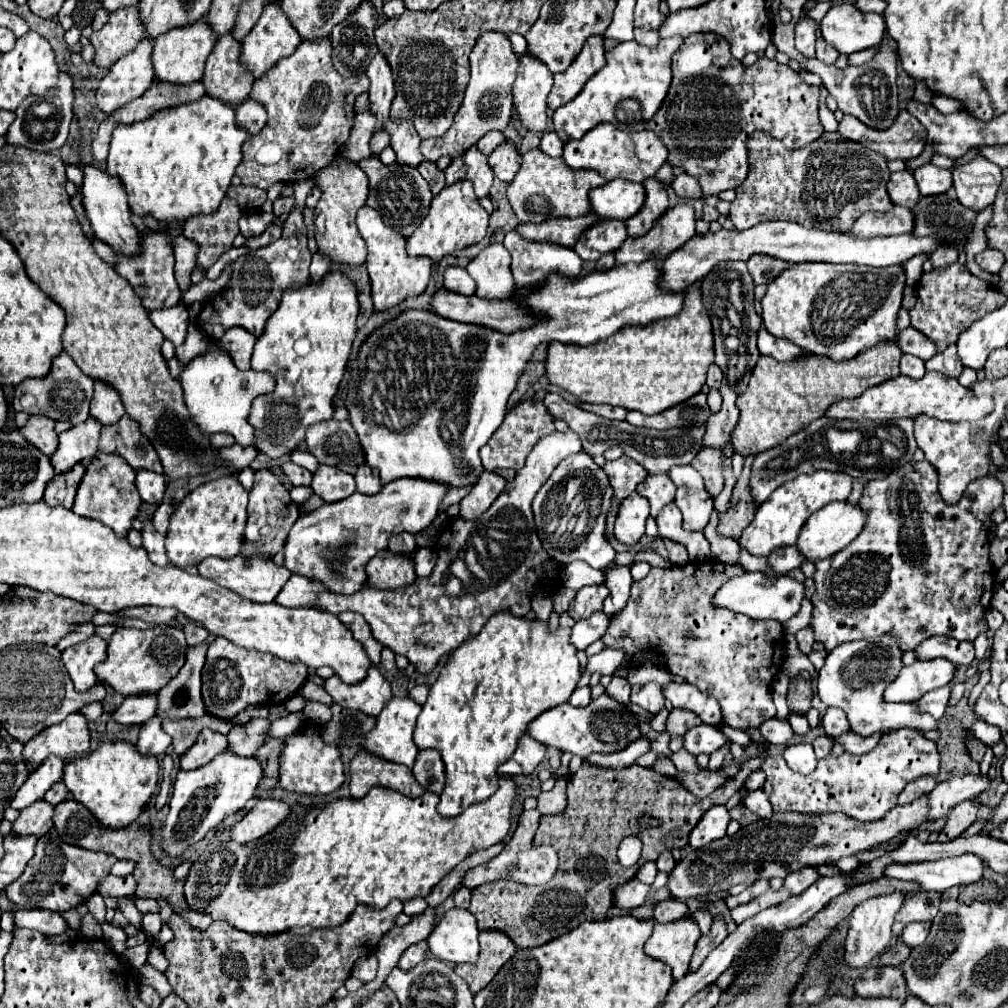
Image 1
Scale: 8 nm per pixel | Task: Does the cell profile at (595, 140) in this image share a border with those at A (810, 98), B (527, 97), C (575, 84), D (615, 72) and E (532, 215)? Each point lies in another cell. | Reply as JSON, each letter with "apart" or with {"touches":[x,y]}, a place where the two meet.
{"A":{"touches":[660,139]},"B":"apart","C":"apart","D":{"touches":[591,129]},"E":{"touches":[583,169]}}

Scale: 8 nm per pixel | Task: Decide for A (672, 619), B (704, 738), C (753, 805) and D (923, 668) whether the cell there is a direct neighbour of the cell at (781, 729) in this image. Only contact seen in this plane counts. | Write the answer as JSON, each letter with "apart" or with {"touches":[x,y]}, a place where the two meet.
{"A":{"touches":[766,720]},"B":"apart","C":"apart","D":"apart"}

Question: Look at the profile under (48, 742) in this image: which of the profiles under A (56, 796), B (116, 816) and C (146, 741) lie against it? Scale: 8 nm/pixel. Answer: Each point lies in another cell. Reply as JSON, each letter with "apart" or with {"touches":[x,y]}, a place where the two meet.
{"A":"apart","B":{"touches":[80,756]},"C":"apart"}

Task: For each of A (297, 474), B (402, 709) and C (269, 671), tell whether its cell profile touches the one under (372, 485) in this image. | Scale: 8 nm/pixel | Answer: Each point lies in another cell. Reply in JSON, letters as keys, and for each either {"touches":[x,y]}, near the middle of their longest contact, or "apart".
{"A":"apart","B":"apart","C":"apart"}

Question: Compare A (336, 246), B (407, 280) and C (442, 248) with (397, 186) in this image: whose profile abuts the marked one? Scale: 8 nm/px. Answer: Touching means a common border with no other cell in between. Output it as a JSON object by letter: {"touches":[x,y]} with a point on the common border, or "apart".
{"A":{"touches":[368,182]},"B":{"touches":[386,222]},"C":{"touches":[423,219]}}

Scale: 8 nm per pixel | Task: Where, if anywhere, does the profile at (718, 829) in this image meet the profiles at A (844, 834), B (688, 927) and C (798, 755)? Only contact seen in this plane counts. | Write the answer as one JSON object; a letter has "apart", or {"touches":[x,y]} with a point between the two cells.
{"A":{"touches":[709,842]},"B":"apart","C":"apart"}

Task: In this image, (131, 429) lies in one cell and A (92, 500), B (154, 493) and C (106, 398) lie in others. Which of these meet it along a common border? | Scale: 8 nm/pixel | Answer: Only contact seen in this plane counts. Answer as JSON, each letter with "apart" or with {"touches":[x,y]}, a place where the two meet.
{"A":{"touches":[121,458]},"B":{"touches":[150,470]},"C":{"touches":[115,423]}}

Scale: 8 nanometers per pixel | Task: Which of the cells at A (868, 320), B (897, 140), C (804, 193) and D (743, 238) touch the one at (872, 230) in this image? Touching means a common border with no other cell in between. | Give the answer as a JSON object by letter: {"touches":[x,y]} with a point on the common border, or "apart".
{"A":"apart","B":"apart","C":{"touches":[868,212]},"D":{"touches":[879,235]}}

